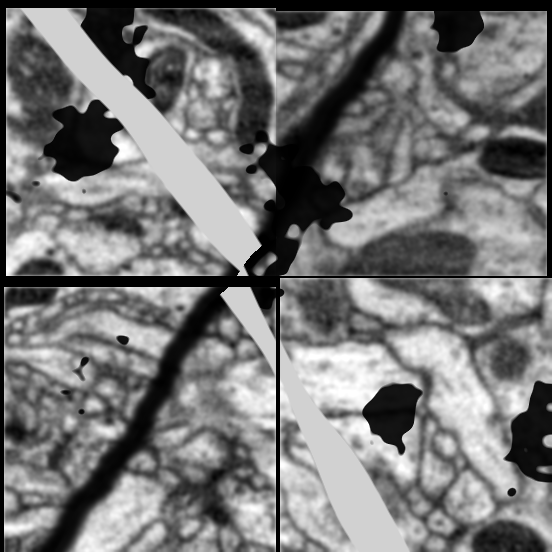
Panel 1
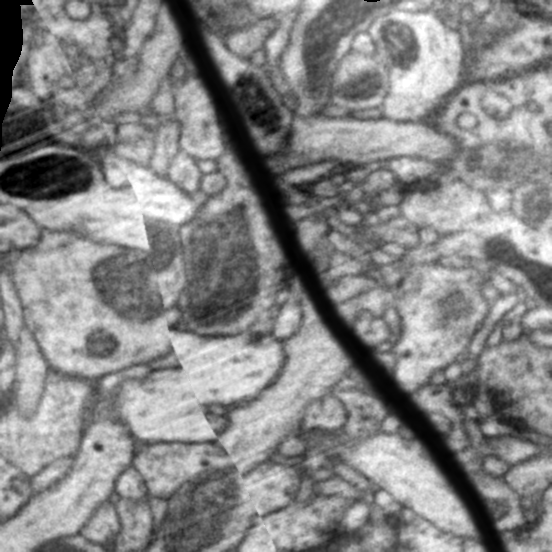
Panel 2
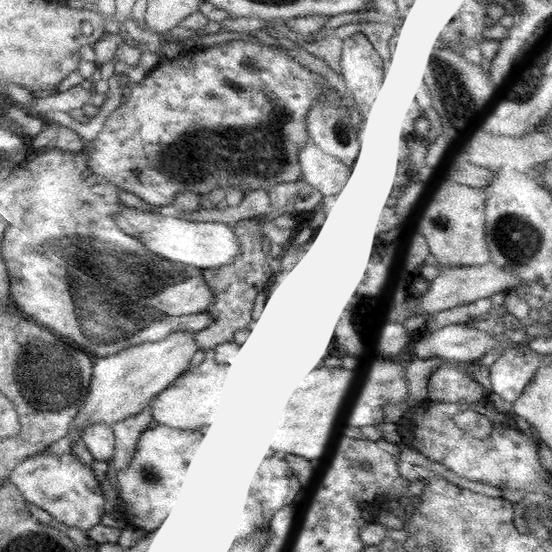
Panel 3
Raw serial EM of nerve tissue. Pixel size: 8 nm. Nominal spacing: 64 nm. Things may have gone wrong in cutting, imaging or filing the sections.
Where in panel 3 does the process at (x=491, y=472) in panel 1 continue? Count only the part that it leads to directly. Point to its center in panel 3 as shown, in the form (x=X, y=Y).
(x=126, y=383)

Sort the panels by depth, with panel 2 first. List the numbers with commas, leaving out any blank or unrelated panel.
2, 1, 3

